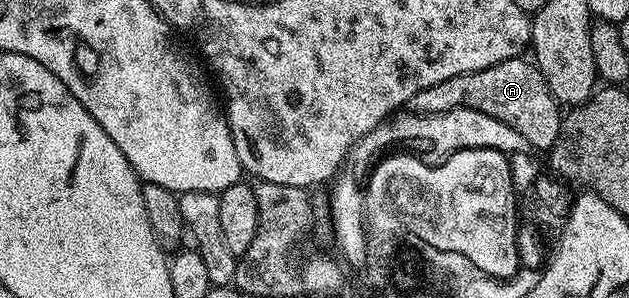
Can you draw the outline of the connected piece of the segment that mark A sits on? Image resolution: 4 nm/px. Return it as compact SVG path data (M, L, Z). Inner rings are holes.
M525 57L508 59L475 73L450 77L448 81L443 81L431 89L415 93L408 106L419 115L443 113L456 107L474 107L476 111L487 113L487 117L495 117L514 127L530 148L542 149L555 145L555 137L559 137L563 118L562 108L551 93L543 73L537 68L536 62Z

